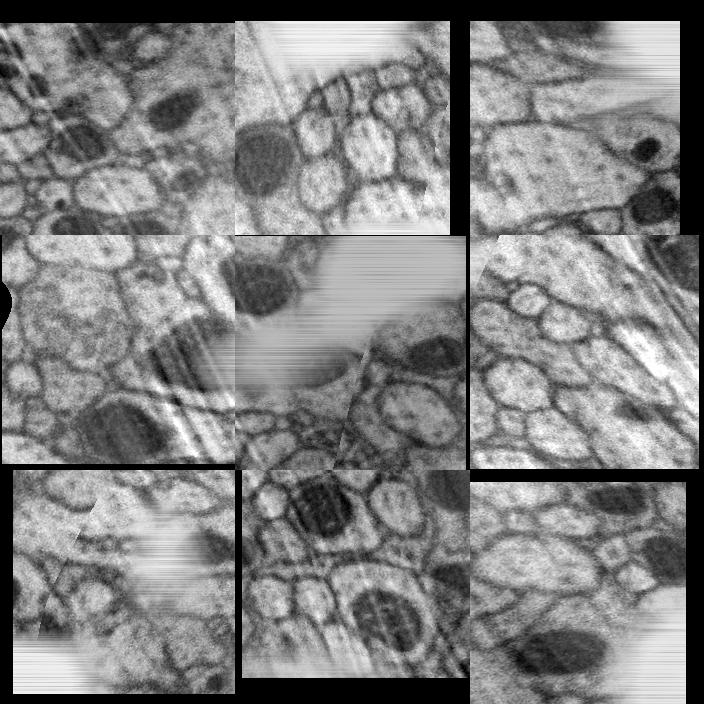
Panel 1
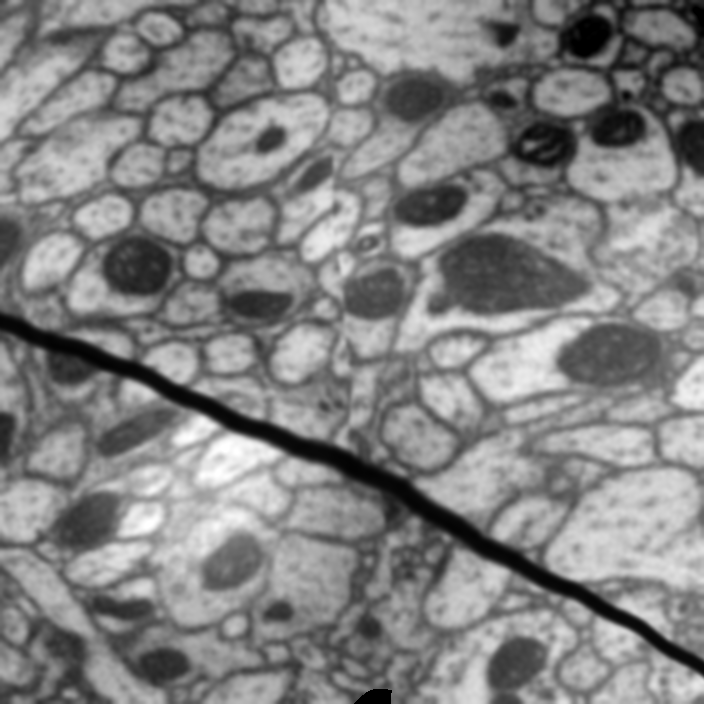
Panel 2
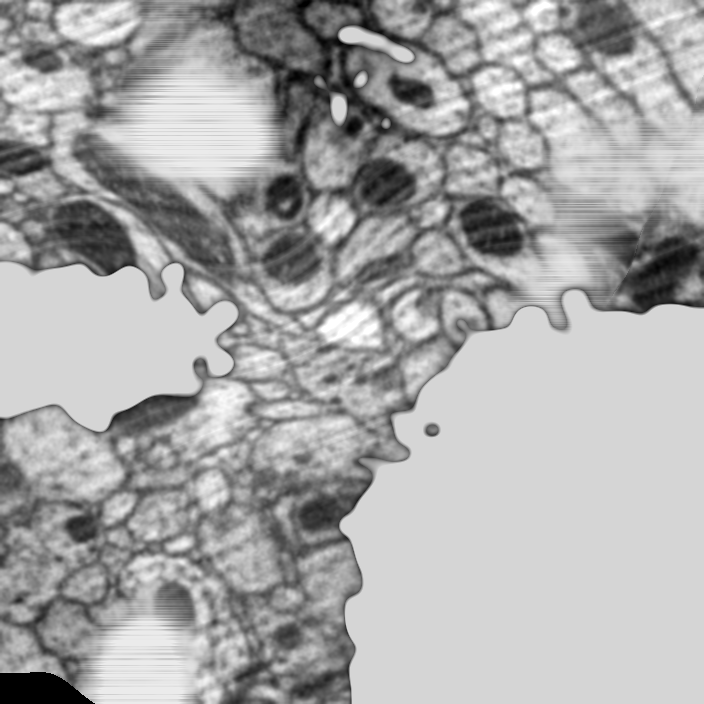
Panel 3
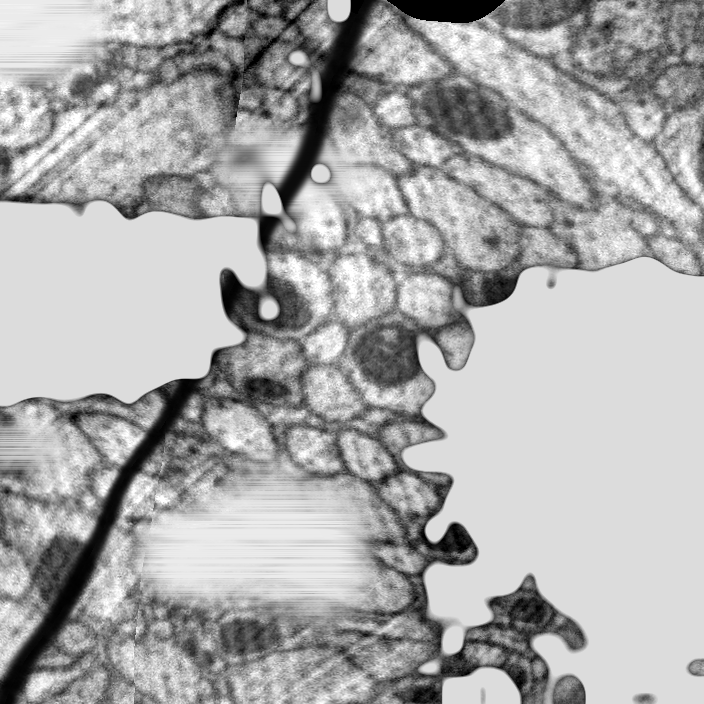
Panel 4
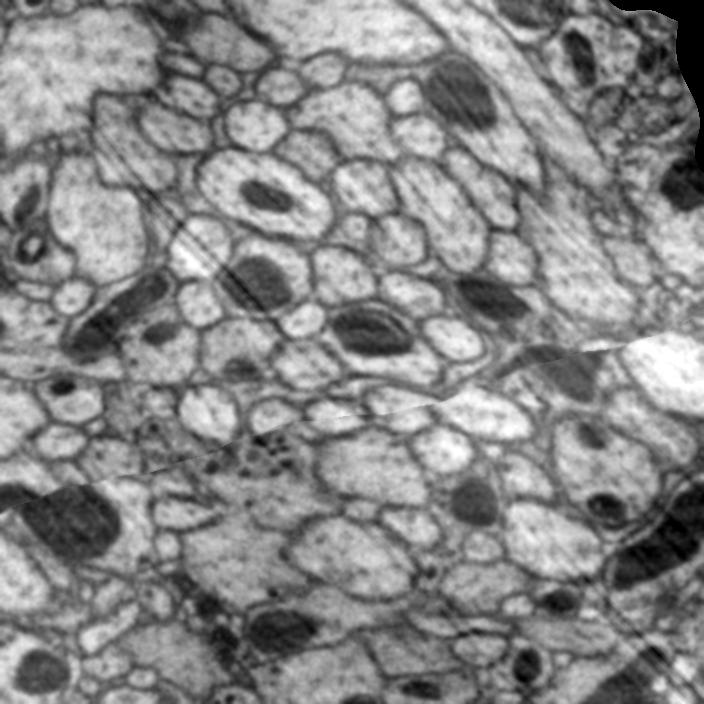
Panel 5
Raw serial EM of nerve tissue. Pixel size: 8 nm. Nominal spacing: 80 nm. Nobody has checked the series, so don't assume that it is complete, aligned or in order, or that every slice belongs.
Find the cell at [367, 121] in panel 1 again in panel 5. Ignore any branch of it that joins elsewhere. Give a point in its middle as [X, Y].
[254, 127]

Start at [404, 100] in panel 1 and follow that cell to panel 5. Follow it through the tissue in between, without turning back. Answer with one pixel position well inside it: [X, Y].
[279, 87]

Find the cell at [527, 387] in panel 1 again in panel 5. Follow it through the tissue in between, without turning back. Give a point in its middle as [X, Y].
[364, 186]

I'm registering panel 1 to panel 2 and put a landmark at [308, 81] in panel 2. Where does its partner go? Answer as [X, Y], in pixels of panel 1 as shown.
[360, 169]

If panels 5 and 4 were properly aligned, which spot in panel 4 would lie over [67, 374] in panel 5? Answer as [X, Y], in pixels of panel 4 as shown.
[103, 408]

